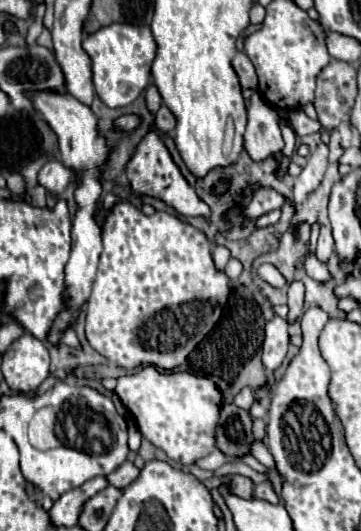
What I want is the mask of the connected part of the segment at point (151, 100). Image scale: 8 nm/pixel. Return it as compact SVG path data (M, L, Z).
M150 85L150 87L146 89L146 107L148 107L148 111L154 115L154 113L160 109L160 105L162 105L162 99L160 99L156 87Z

